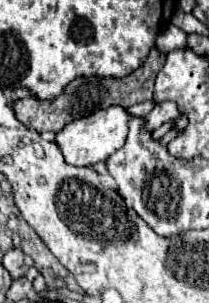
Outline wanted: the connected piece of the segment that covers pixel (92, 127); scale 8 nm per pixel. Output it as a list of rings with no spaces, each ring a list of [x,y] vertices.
[[[110,106],[106,110],[98,110],[96,114],[92,114],[88,118],[82,118],[82,120],[76,120],[76,122],[68,124],[62,132],[58,132],[56,134],[56,144],[62,148],[64,160],[68,164],[92,166],[100,160],[106,160],[110,154],[114,154],[116,150],[120,150],[124,146],[130,118],[132,116],[122,106]]]

